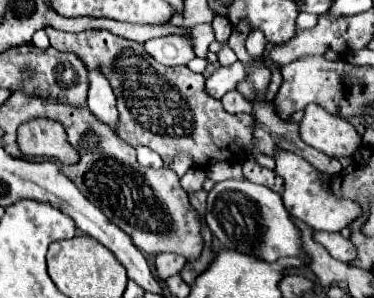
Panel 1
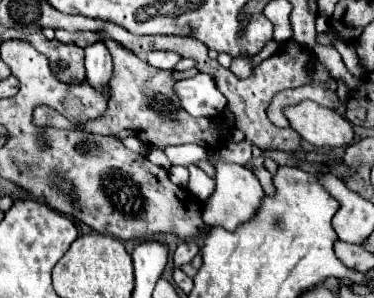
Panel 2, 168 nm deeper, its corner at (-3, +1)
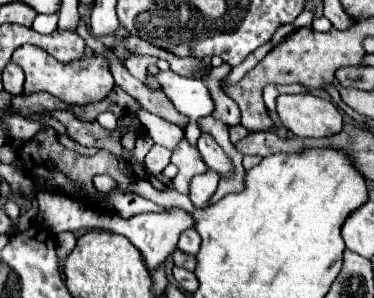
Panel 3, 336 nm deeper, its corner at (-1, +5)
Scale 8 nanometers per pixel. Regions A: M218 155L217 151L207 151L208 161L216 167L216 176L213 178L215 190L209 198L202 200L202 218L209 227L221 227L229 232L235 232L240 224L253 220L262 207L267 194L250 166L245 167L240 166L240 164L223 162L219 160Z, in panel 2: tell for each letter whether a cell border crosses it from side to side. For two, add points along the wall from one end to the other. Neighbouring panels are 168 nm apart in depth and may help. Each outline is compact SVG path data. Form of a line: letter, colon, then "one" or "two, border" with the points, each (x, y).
A: one

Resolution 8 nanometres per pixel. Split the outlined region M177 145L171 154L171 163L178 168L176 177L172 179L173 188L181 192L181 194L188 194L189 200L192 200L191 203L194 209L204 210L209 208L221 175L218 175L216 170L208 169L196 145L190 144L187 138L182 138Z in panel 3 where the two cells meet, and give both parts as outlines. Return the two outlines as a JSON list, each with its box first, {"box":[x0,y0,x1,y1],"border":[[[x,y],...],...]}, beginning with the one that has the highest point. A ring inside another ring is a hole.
[{"box":[171,138,209,195],"border":[[[182,138],[177,145],[171,154],[171,163],[178,168],[178,173],[172,179],[172,183],[175,190],[187,195],[191,178],[209,169],[196,145],[190,144],[187,138]]]},{"box":[188,169,220,210],"border":[[[209,169],[191,178],[188,197],[192,200],[194,209],[204,210],[211,206],[211,199],[216,192],[220,177],[216,170]]]}]

